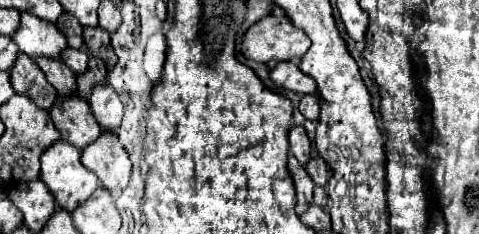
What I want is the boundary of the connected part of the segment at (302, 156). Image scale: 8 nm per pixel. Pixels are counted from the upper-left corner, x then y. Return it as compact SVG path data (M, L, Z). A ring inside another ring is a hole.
M293 126L289 130L289 150L291 154L301 162L301 166L305 166L311 158L311 142L307 138L307 132L303 126Z

